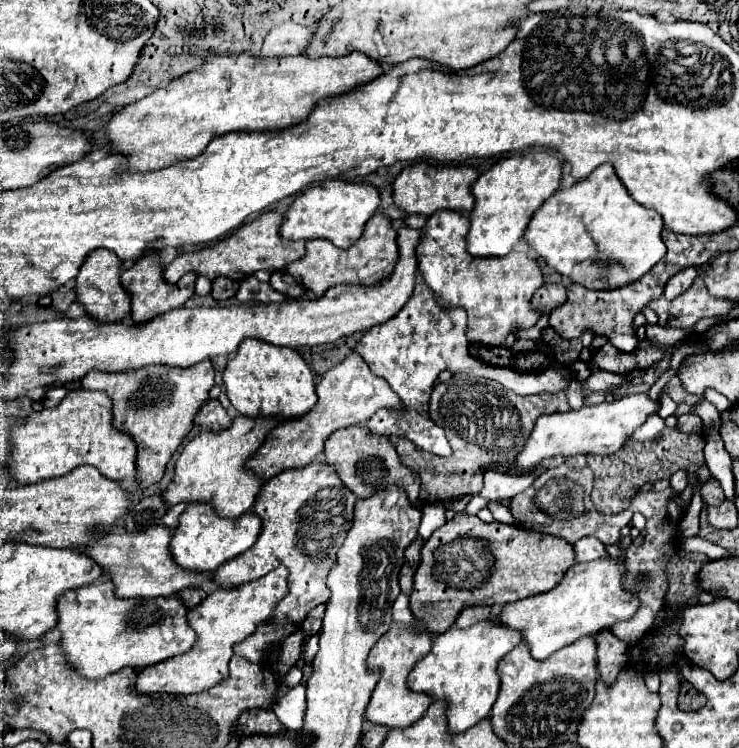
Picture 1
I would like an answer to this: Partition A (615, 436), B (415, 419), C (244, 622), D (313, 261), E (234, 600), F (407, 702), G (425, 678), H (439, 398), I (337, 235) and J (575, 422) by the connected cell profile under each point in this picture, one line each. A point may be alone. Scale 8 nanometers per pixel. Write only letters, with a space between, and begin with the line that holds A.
A J
B
C E
D
F
G
H
I

